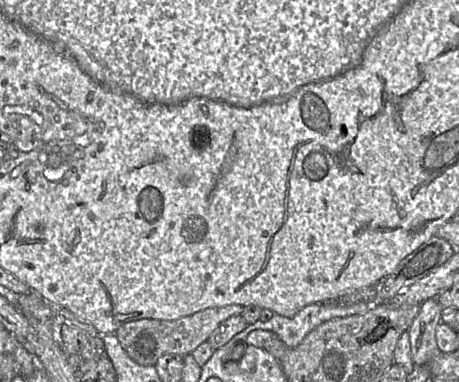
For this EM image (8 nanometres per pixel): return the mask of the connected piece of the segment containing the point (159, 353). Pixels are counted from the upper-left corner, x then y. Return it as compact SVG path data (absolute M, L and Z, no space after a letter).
M241 305L212 307L176 320L141 319L120 326L115 335L128 356L143 366L154 366L166 354L186 356L207 341L221 322L234 315L241 315Z

